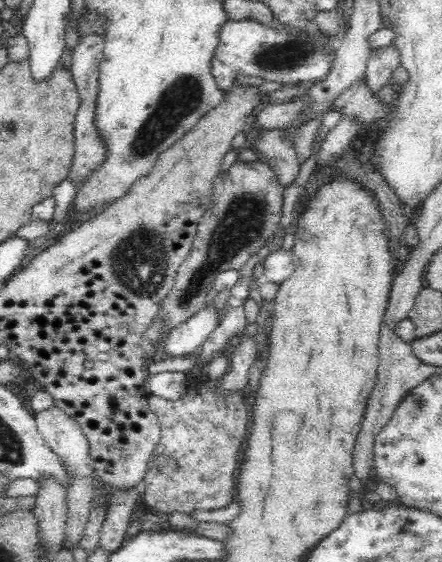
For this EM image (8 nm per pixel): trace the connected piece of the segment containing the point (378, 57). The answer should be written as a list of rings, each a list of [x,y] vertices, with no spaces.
[[[393,45],[372,49],[366,67],[366,86],[373,96],[392,77],[392,71],[400,66],[399,52]]]

